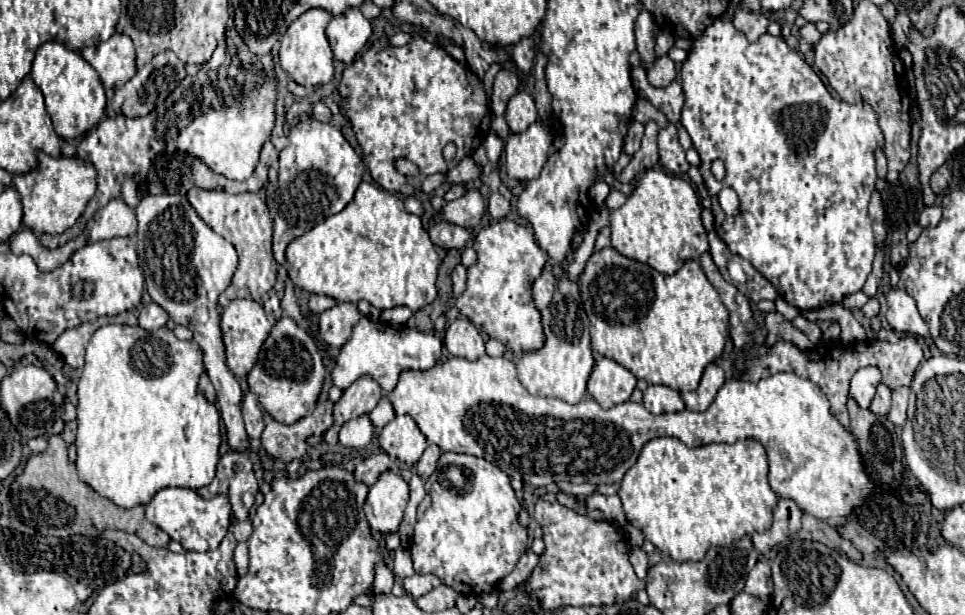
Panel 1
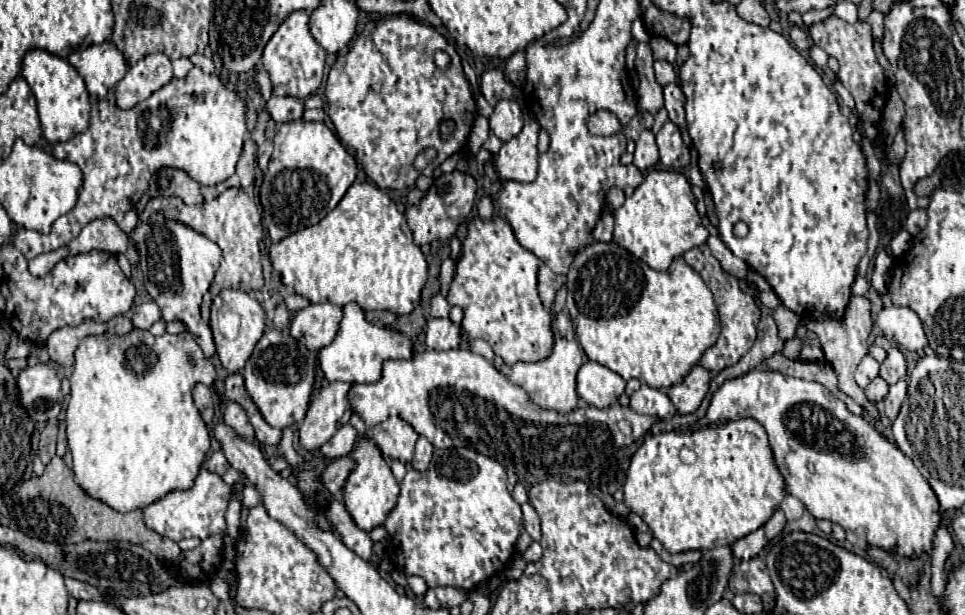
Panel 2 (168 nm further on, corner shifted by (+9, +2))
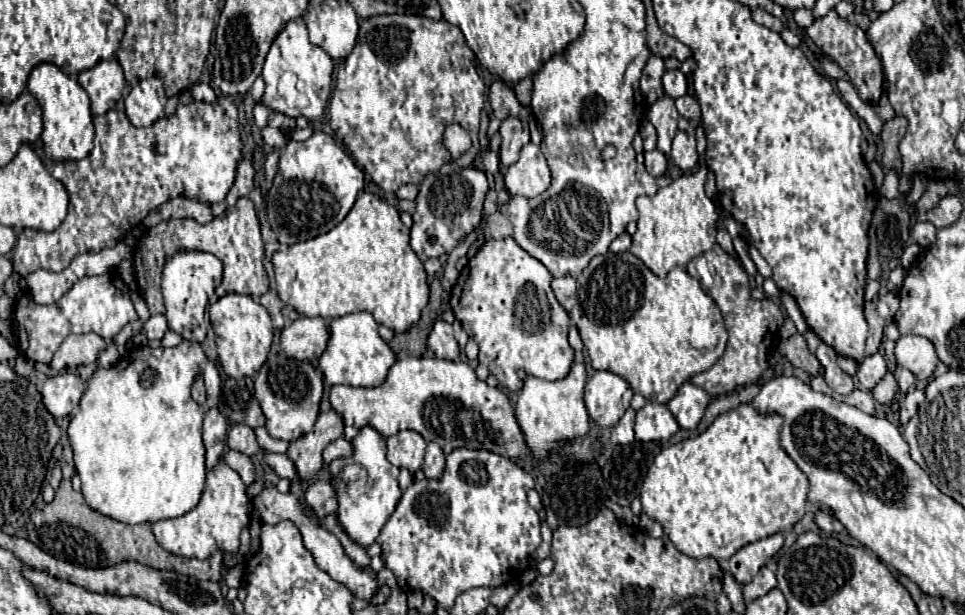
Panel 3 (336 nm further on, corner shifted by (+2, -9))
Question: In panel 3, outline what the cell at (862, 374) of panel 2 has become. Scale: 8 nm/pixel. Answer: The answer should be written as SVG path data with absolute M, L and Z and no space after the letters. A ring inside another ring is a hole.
M874 354L874 356L868 356L866 360L862 360L862 364L858 366L858 380L864 388L872 390L886 374L886 362L880 354Z

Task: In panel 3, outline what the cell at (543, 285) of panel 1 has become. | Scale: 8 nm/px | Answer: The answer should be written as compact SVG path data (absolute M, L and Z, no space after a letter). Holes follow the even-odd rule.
M554 278L552 290L560 302L560 306L570 312L570 308L576 302L576 280L574 278Z

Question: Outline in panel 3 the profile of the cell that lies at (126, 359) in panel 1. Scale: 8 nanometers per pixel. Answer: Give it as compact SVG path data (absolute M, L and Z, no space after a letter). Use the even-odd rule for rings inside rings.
M184 340L174 348L132 348L112 368L98 366L94 370L82 394L80 412L68 426L76 472L90 508L124 524L142 524L182 516L198 504L206 480L202 418L208 410L208 406L196 404L190 396L190 386L198 372L204 374L206 400L218 400L220 370L206 358L202 346L192 340Z

